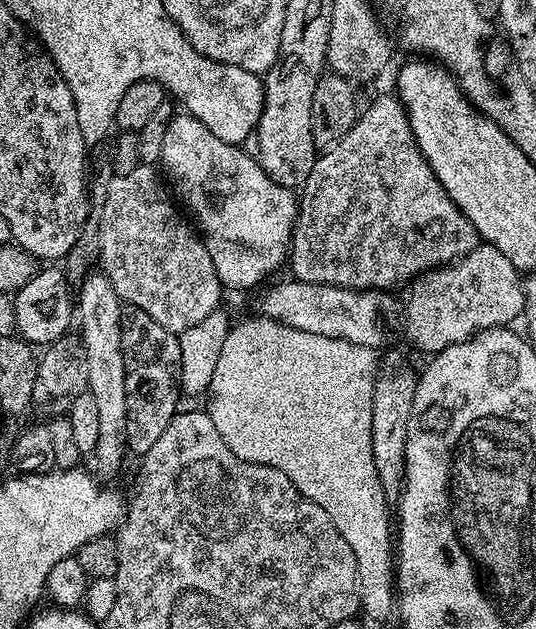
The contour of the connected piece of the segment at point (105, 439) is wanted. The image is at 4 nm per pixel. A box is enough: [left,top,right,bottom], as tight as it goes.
[77,273,128,477]

